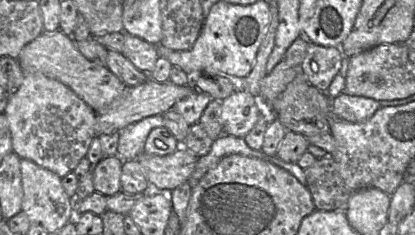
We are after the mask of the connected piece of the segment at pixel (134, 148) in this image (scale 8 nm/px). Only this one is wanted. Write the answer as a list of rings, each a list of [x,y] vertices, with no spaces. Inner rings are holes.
[[[162,114],[144,118],[124,128],[119,133],[117,156],[122,160],[135,160],[144,153],[144,146],[149,133],[165,126]]]

